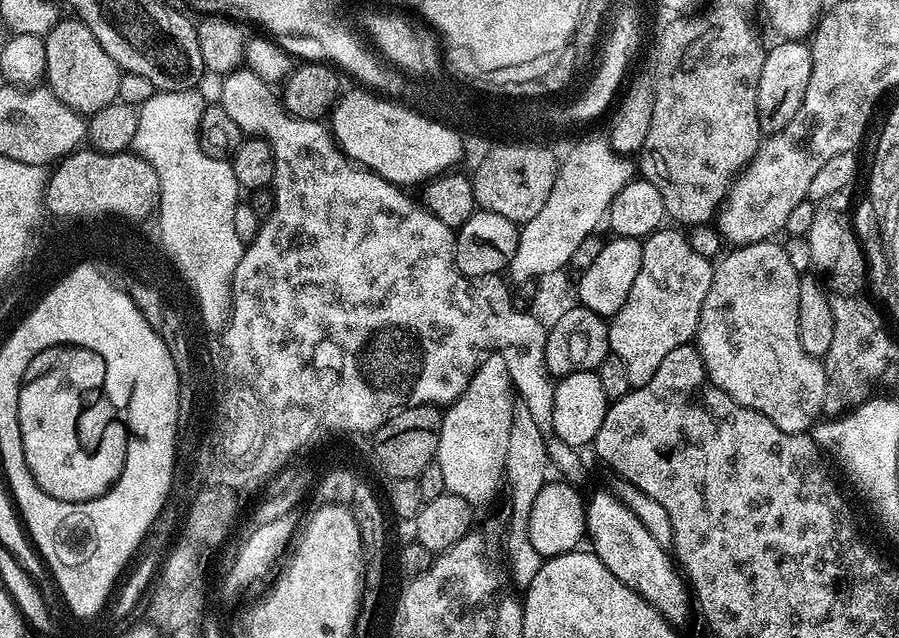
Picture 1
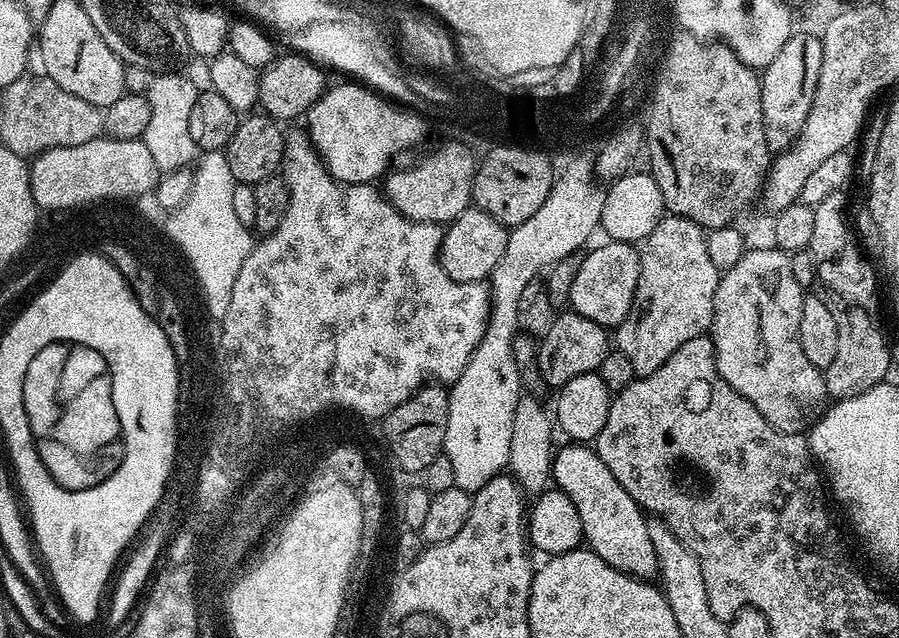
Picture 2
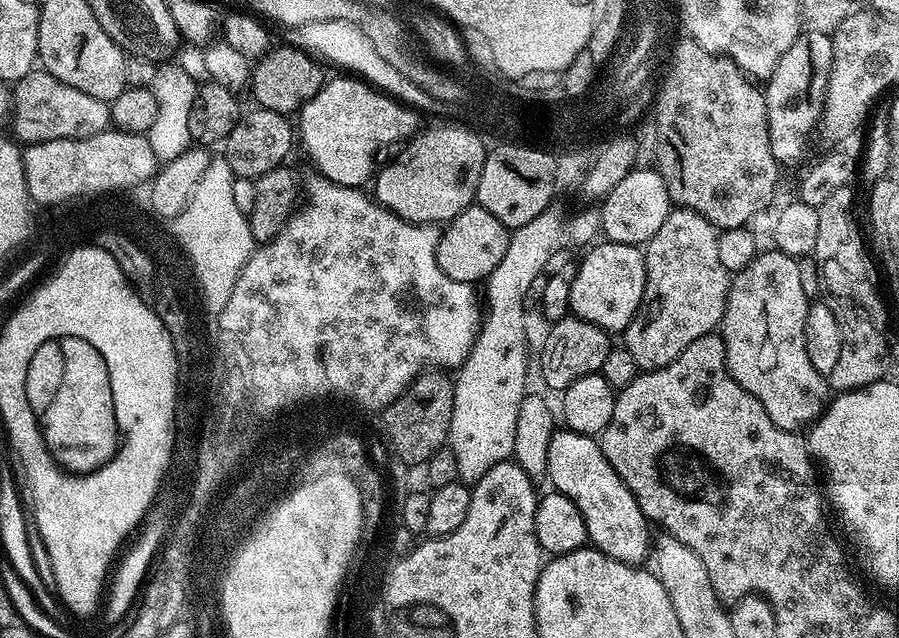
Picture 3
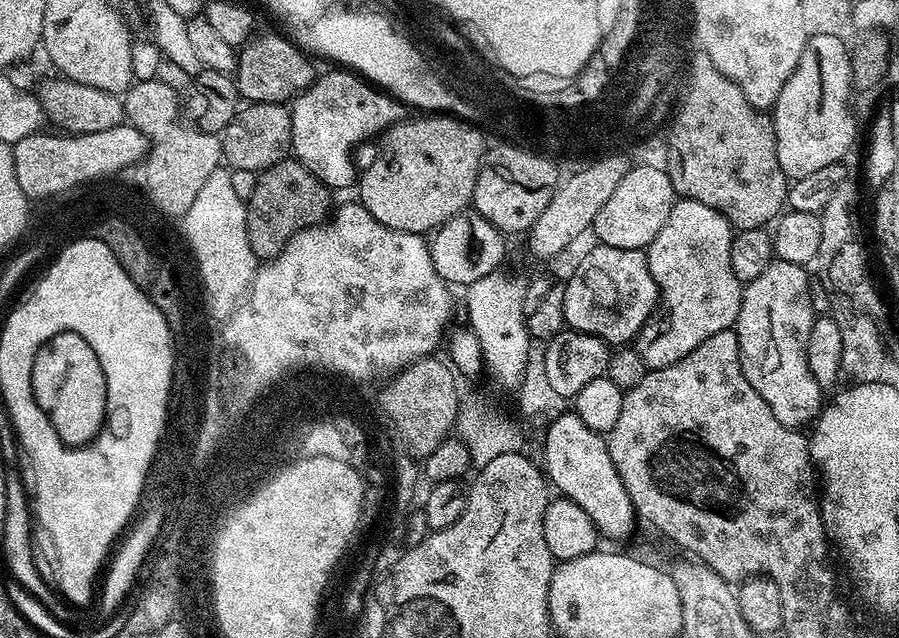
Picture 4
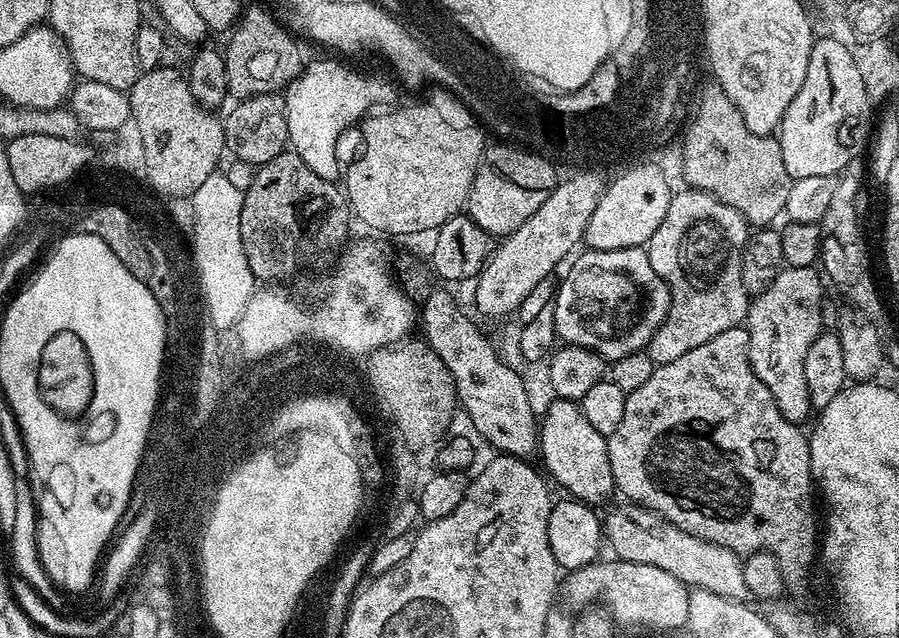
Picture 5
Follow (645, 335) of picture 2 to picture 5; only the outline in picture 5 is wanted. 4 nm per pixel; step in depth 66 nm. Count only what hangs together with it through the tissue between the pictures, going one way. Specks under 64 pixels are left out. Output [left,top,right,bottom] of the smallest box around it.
[646,187,750,365]

